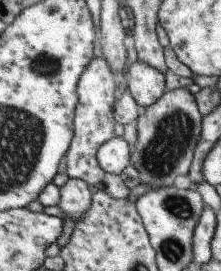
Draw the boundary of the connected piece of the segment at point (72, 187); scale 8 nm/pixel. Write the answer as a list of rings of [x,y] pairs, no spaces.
[[[69,178],[60,187],[61,199],[59,206],[62,210],[62,218],[71,216],[75,222],[91,207],[93,194],[90,193],[89,184],[82,179]]]

